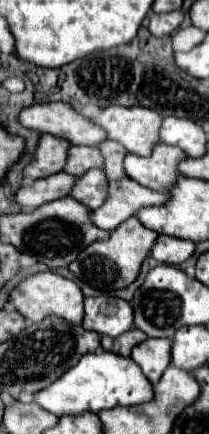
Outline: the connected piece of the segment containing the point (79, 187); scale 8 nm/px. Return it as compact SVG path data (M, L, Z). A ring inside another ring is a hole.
M94 168L80 176L78 184L70 192L72 198L88 204L88 208L100 208L108 198L108 178L102 168Z

